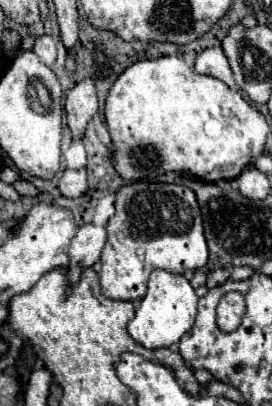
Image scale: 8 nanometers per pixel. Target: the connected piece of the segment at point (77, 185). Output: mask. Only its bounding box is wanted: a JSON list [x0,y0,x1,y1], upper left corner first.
[59,169,87,197]

